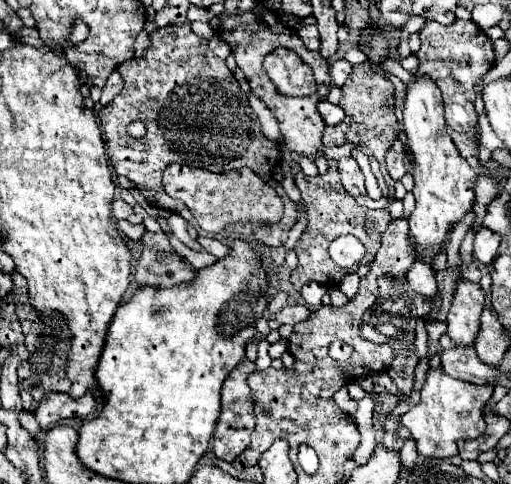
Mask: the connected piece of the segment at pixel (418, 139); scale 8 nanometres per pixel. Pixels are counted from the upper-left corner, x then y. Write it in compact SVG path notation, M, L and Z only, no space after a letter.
M413 74L413 80L407 82L407 102L405 102L405 108L403 108L403 122L405 122L405 130L407 130L407 144L413 152L413 170L411 170L411 174L415 178L415 188L413 188L415 210L409 218L409 234L417 242L417 258L423 258L425 262L431 262L431 258L439 252L441 244L447 240L449 224L457 224L463 218L463 214L471 208L471 204L475 200L473 184L477 180L477 174L467 164L467 160L459 154L451 136L447 134L447 124L445 124L445 118L443 118L443 104L441 104L441 90L425 74L423 76Z

